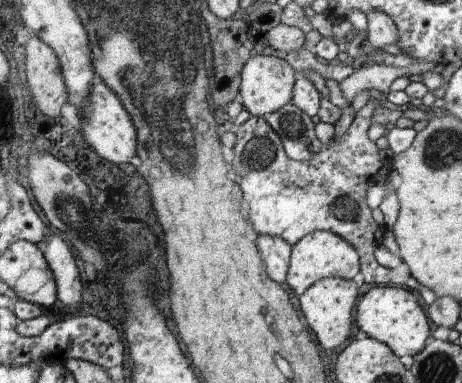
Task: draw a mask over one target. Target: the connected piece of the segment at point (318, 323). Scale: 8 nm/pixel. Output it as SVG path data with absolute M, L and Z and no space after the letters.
M329 277L313 283L300 297L297 297L303 316L306 316L307 324L310 324L316 332L319 344L323 345L326 353L335 350L349 338L357 296L359 296L359 290L353 279Z

